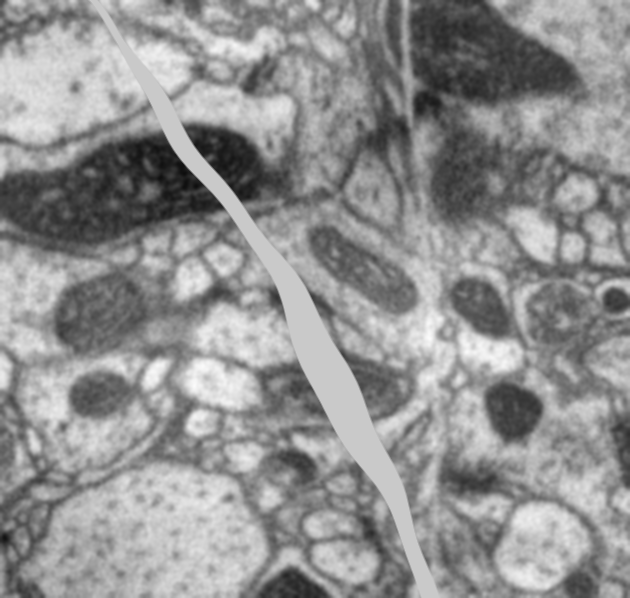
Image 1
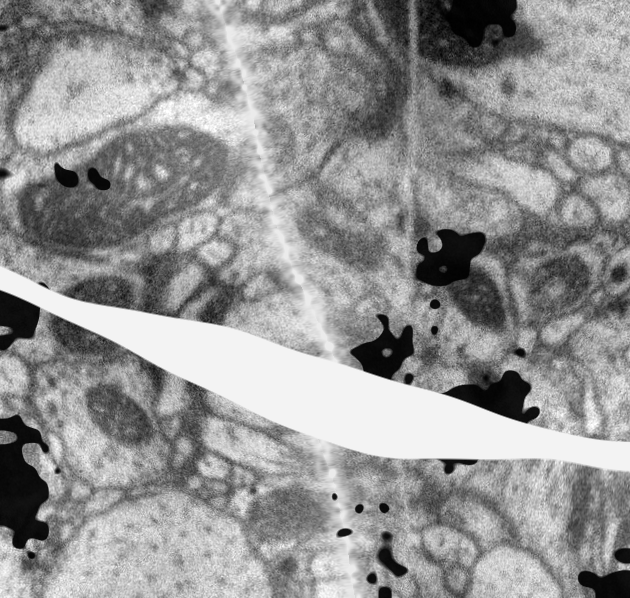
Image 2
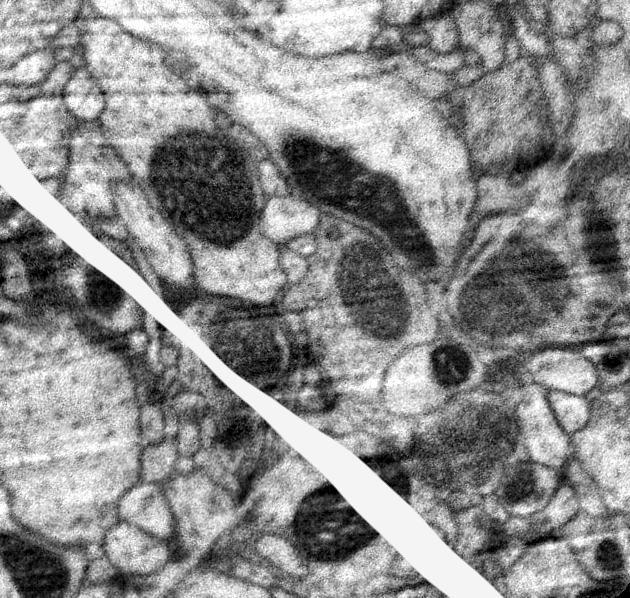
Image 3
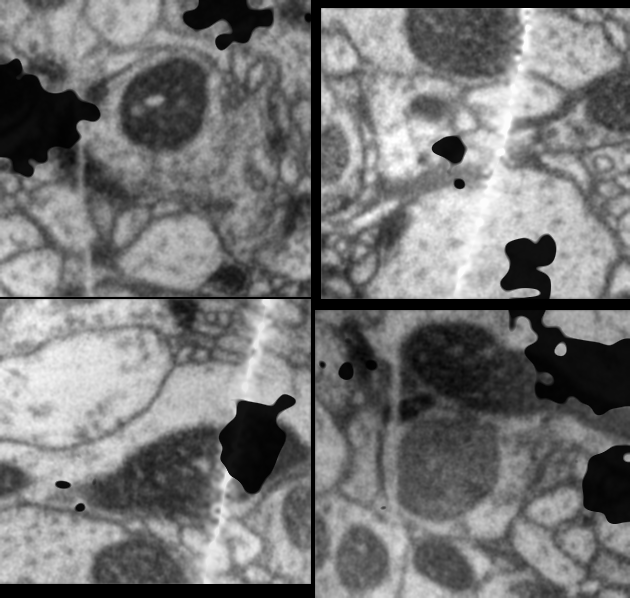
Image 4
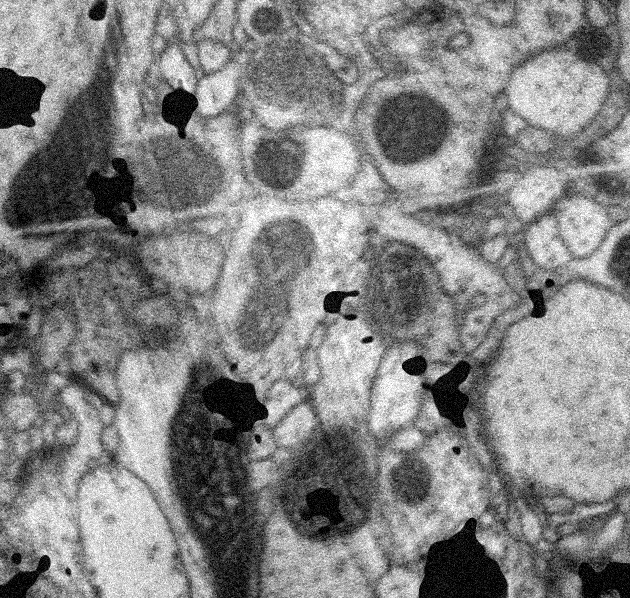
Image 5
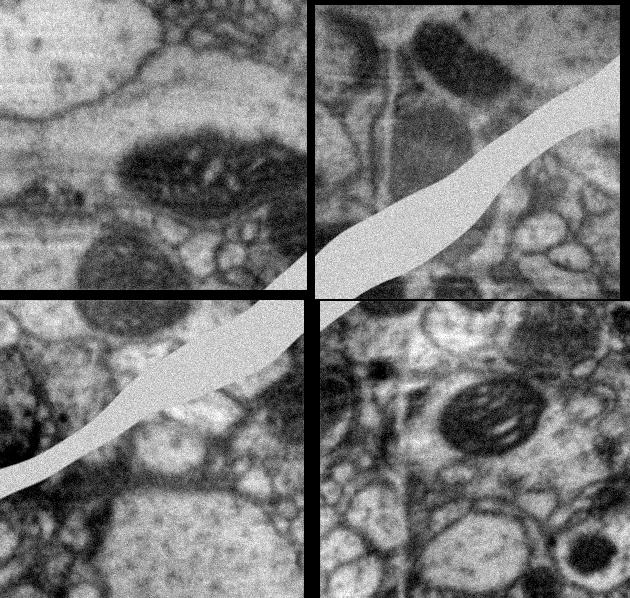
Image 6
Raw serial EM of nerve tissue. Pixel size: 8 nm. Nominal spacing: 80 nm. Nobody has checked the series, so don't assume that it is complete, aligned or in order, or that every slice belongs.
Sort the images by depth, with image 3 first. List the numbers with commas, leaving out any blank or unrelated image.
3, 6, 4, 5, 1, 2

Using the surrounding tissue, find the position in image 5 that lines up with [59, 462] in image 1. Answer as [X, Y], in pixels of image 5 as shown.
[481, 500]

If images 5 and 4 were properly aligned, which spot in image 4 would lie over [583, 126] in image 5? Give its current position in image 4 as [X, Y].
[142, 275]

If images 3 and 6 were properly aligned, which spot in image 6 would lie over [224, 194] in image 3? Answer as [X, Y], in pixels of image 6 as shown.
[151, 269]

